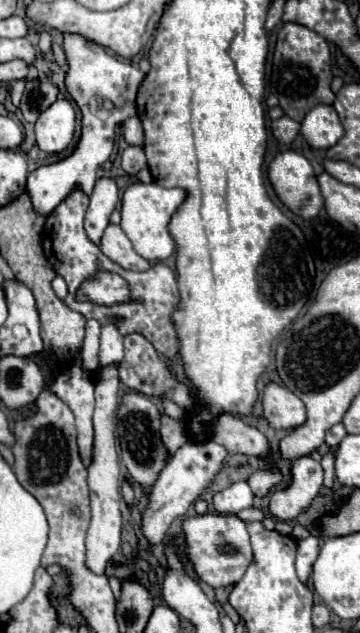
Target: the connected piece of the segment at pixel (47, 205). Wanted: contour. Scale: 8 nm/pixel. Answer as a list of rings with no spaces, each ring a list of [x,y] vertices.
[[[74,33],[64,35],[62,47],[68,59],[66,89],[82,111],[82,137],[70,157],[54,165],[38,167],[28,175],[26,191],[34,203],[34,209],[42,215],[50,215],[52,209],[56,209],[56,205],[60,205],[60,201],[64,201],[64,197],[76,189],[82,189],[86,195],[92,193],[96,183],[96,169],[112,155],[116,127],[128,117],[136,115],[136,93],[144,79],[144,73],[138,65],[144,56],[143,52],[131,59],[130,63],[124,63],[108,53],[102,45],[96,45]]]

